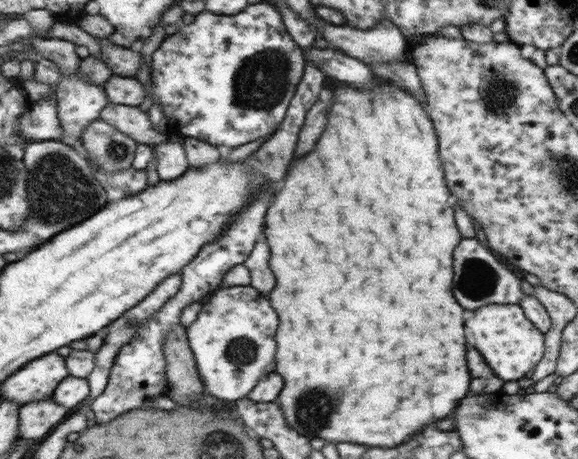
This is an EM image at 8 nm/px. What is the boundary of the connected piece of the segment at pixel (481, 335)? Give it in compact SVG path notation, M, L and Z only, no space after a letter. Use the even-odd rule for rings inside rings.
M488 304L476 308L472 318L468 318L468 332L472 336L474 348L503 381L524 377L542 356L542 334L523 315L523 310L517 304Z

